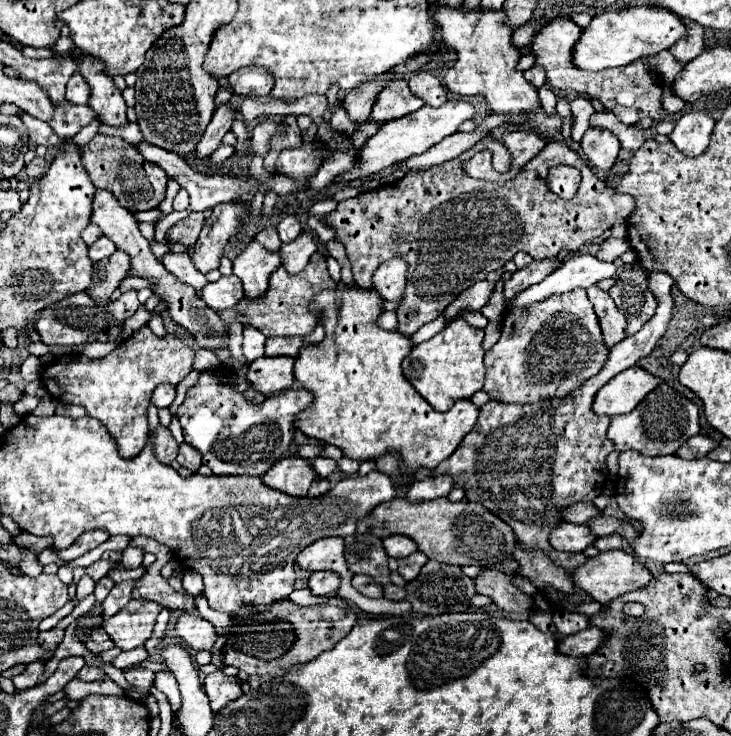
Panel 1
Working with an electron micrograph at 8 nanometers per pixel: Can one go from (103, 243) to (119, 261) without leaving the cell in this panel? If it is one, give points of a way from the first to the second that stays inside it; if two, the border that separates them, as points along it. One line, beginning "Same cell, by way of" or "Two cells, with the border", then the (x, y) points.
Two cells, with the border (93, 263), (98, 263), (100, 262), (100, 260), (103, 260), (104, 258), (111, 256), (115, 251), (117, 251), (117, 249)

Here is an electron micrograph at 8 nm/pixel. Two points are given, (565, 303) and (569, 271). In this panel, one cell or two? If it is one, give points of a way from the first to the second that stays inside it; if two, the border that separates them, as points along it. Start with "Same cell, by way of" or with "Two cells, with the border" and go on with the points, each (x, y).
Two cells, with the border (508, 308), (529, 308), (547, 300), (550, 296), (565, 294), (576, 288), (587, 289)

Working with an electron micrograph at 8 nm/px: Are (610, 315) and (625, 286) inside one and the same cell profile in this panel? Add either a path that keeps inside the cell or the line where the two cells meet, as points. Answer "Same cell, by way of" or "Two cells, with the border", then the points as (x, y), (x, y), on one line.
Two cells, with the border (609, 292), (620, 312), (627, 318), (630, 325), (627, 329), (629, 335)

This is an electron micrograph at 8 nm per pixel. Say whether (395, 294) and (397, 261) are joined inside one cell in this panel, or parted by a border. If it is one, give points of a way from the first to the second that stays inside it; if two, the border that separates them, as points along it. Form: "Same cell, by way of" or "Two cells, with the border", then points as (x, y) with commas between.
Same cell, by way of (396, 286)

